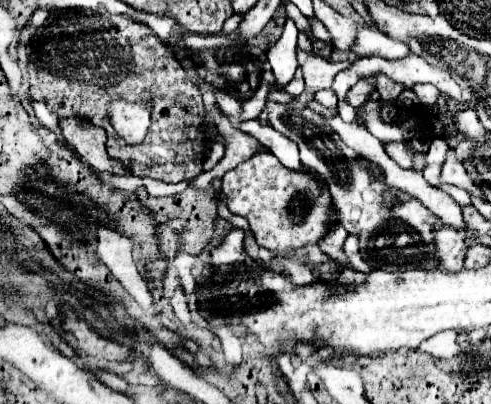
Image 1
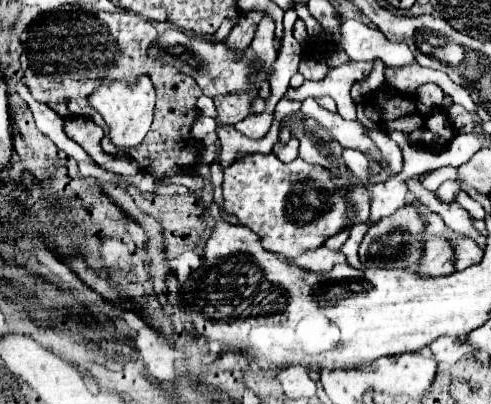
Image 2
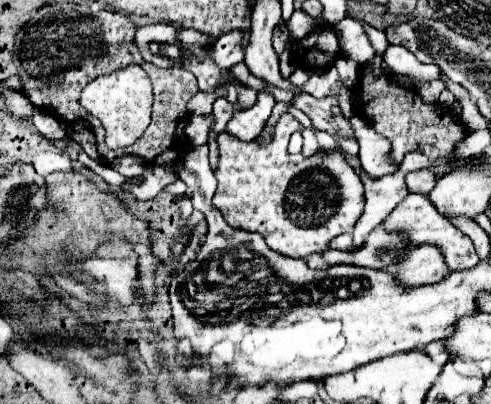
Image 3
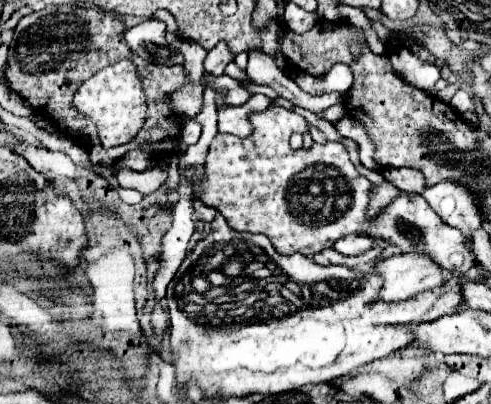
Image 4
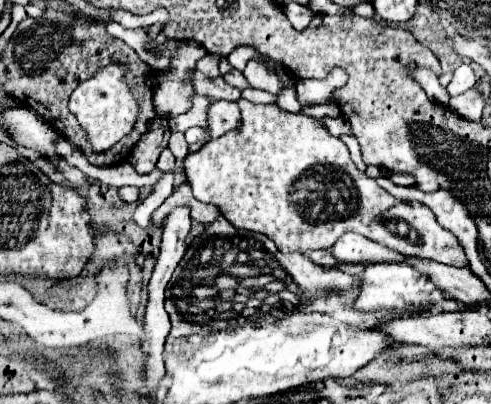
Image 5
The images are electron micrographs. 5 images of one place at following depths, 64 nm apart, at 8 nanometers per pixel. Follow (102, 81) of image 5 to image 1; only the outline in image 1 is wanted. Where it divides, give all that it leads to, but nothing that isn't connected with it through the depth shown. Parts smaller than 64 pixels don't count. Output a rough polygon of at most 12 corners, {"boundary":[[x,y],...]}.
{"boundary":[[110,102],[110,122],[126,144],[150,126],[146,102]]}

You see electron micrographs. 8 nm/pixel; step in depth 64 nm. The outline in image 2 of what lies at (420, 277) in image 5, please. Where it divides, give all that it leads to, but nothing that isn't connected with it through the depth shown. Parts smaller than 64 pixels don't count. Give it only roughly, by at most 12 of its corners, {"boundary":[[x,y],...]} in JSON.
{"boundary":[[428,236],[416,270],[424,276],[456,272],[452,240]]}

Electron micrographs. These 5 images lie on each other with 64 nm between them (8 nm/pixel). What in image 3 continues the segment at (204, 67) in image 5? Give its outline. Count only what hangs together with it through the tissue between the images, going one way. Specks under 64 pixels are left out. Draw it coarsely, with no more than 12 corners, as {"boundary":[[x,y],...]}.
{"boundary":[[232,30],[214,46],[214,62],[230,68],[244,60],[244,32]]}

